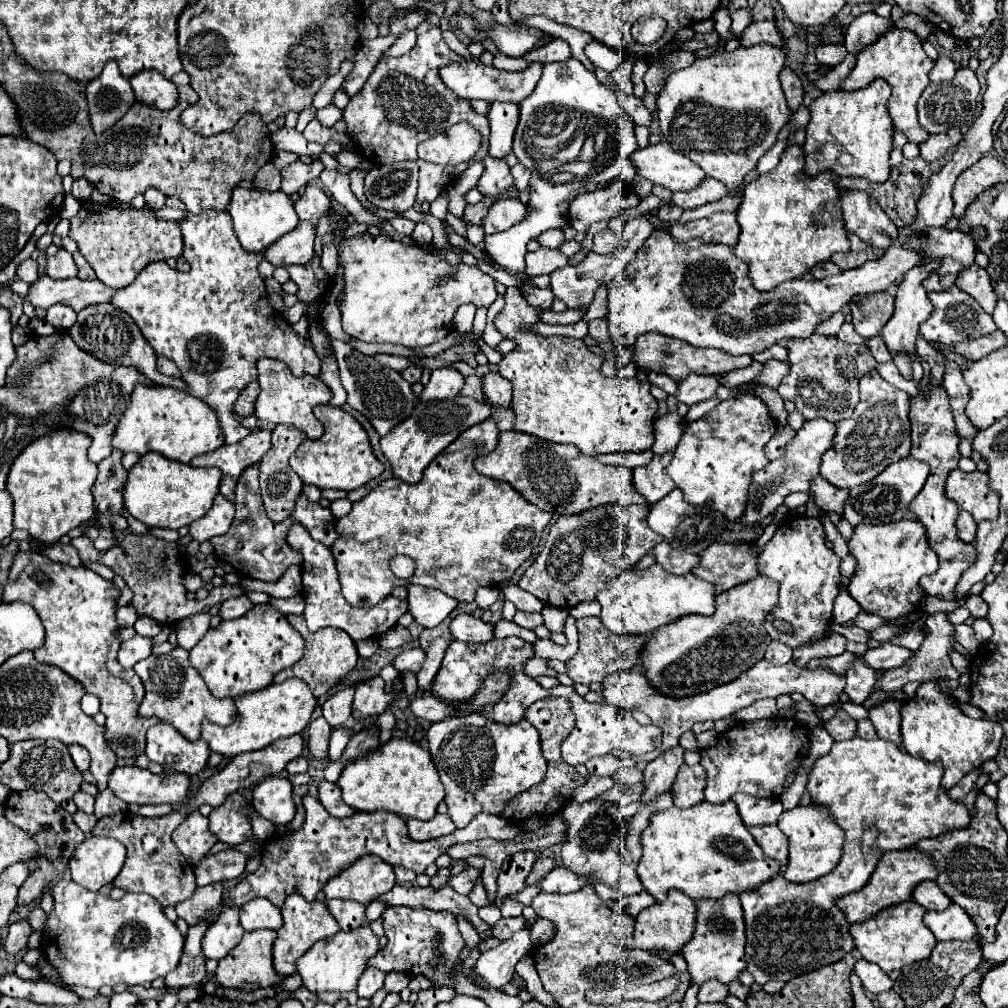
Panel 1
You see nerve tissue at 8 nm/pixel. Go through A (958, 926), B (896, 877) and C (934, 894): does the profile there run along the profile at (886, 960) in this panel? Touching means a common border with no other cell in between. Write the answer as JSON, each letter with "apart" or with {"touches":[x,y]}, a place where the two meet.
{"A":{"touches":[927,927]},"B":{"touches":[881,910]},"C":{"touches":[919,904]}}

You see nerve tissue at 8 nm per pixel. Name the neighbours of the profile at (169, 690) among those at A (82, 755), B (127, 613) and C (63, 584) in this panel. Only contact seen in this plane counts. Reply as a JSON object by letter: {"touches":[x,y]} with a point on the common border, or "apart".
{"A":"apart","B":"apart","C":{"touches":[143,695]}}

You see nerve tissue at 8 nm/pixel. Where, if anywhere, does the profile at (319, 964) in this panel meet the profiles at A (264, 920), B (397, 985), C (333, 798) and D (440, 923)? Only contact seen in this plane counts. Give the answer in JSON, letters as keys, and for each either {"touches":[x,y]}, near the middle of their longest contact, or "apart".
{"A":"apart","B":"apart","C":"apart","D":{"touches":[371,957]}}

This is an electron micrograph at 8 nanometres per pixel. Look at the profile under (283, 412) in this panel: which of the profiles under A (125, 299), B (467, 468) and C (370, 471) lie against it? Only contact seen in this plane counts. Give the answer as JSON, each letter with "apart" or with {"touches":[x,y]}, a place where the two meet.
{"A":{"touches":[285,364]},"B":"apart","C":{"touches":[319,420]}}

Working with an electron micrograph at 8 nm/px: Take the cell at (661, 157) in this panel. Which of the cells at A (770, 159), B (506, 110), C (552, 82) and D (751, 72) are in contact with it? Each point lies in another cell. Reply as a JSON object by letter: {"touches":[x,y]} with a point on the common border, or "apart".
{"A":"apart","B":"apart","C":{"touches":[634,162]},"D":{"touches":[685,156]}}

